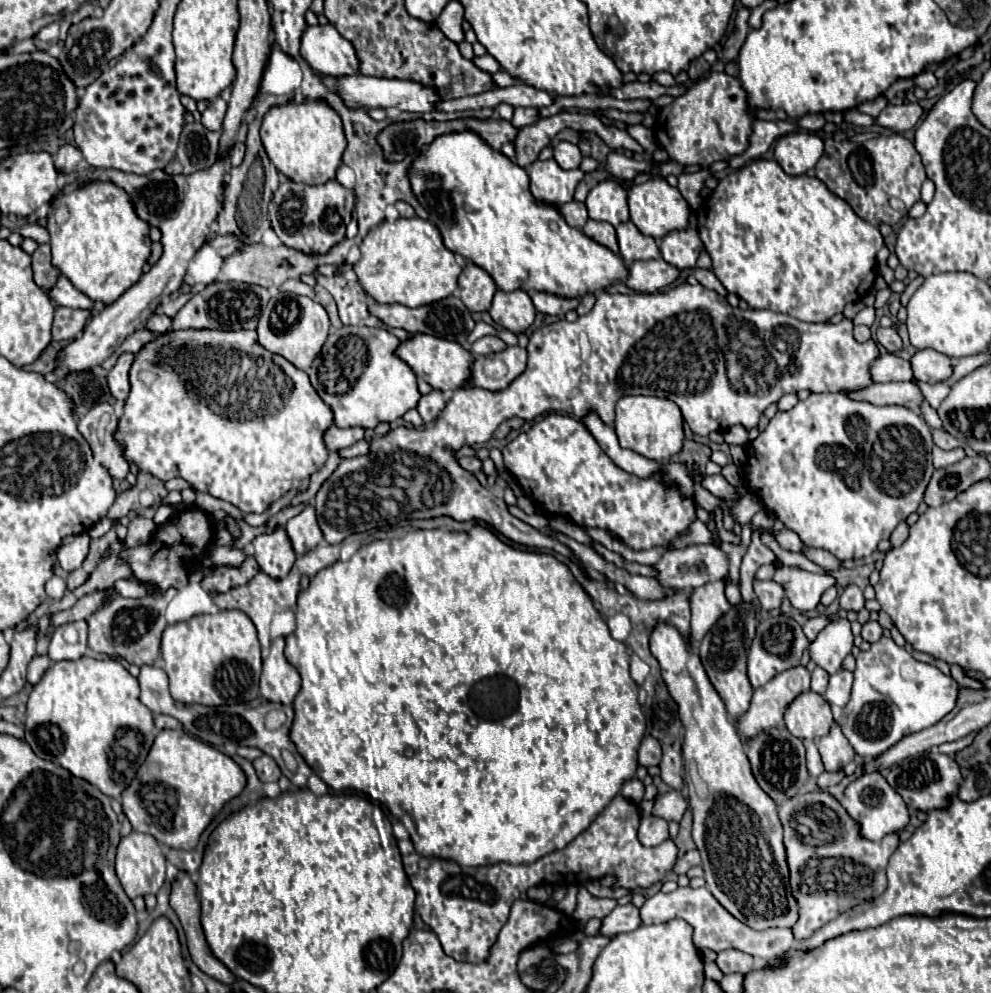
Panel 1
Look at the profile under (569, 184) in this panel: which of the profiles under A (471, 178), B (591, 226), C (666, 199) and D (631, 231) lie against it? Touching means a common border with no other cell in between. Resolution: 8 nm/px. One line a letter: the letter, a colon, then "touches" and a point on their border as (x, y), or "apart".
A: touches (533, 196)
B: apart
C: apart
D: apart

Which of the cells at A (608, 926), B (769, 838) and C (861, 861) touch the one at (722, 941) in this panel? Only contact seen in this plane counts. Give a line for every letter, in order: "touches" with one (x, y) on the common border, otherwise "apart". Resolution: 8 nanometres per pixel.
A: touches (641, 917)
B: touches (737, 918)
C: touches (793, 935)

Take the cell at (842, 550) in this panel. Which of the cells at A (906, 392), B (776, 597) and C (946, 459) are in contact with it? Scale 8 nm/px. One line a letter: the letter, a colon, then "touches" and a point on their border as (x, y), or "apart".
A: touches (882, 405)
B: apart
C: touches (932, 457)

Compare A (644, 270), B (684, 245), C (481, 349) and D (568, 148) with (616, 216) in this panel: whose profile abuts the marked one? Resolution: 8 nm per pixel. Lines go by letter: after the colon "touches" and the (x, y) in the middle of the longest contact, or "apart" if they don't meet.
A: apart
B: apart
C: apart
D: apart

